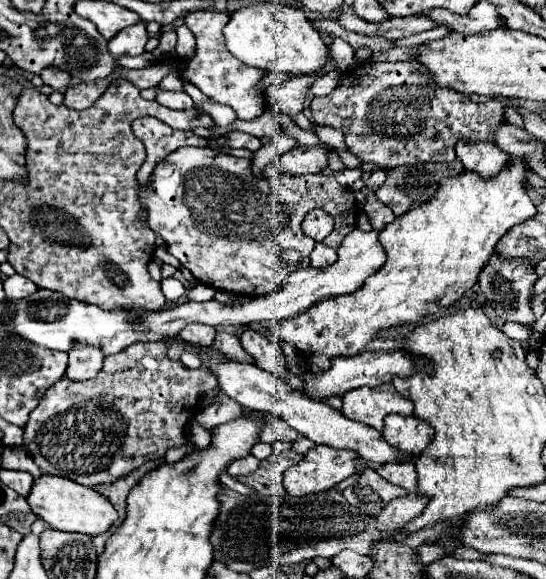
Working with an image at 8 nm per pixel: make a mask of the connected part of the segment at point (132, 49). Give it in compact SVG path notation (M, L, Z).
M137 23L135 27L125 27L109 41L109 53L119 59L121 55L141 55L145 49L149 35L145 31L145 23Z

